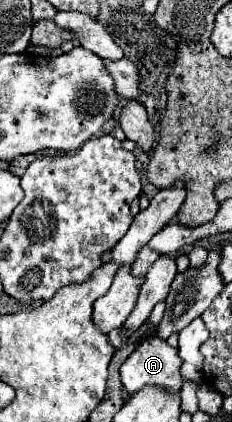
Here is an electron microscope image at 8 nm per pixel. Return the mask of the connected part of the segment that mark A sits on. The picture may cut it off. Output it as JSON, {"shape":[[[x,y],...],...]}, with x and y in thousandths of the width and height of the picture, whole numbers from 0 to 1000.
{"shape":[[[634,796],[522,867],[522,905],[565,938],[616,915],[685,915],[763,934],[789,915],[772,872],[763,825],[737,825],[677,796]]]}

